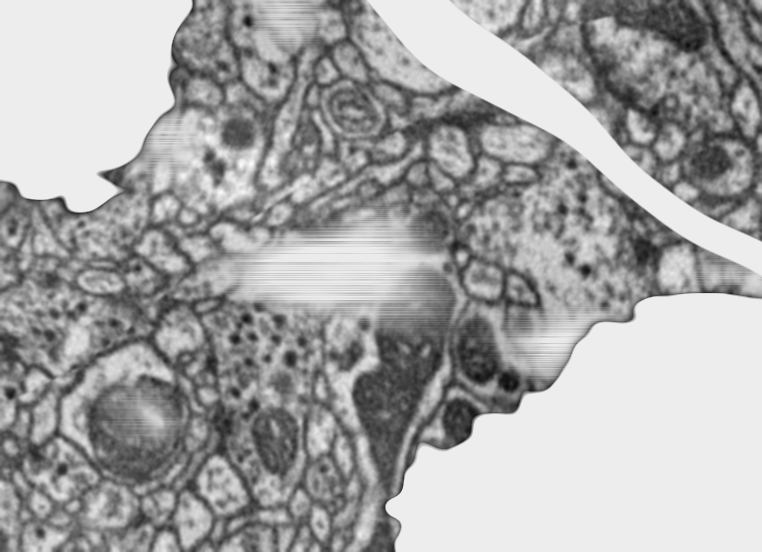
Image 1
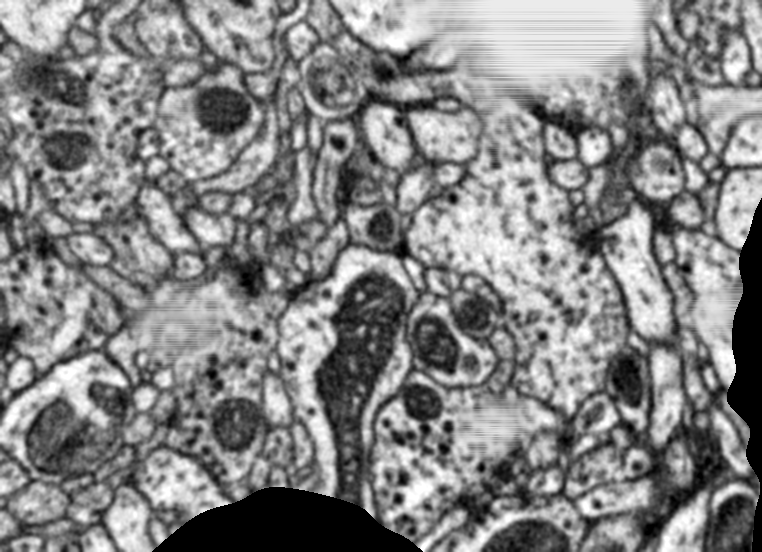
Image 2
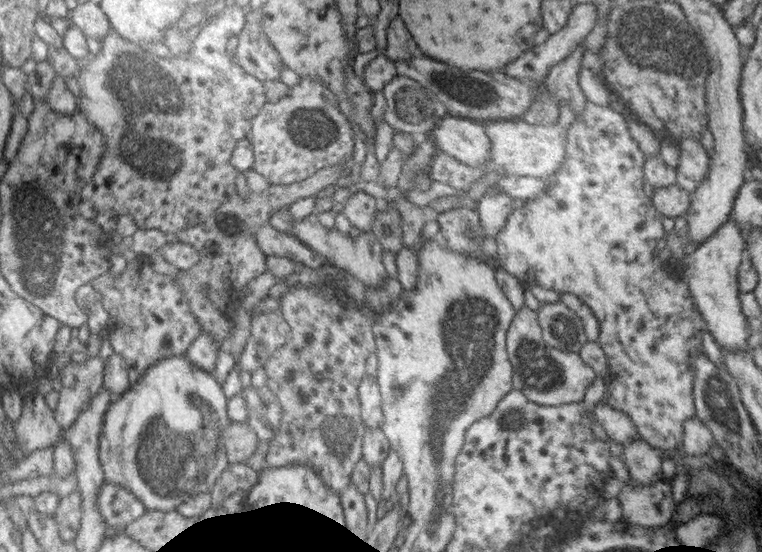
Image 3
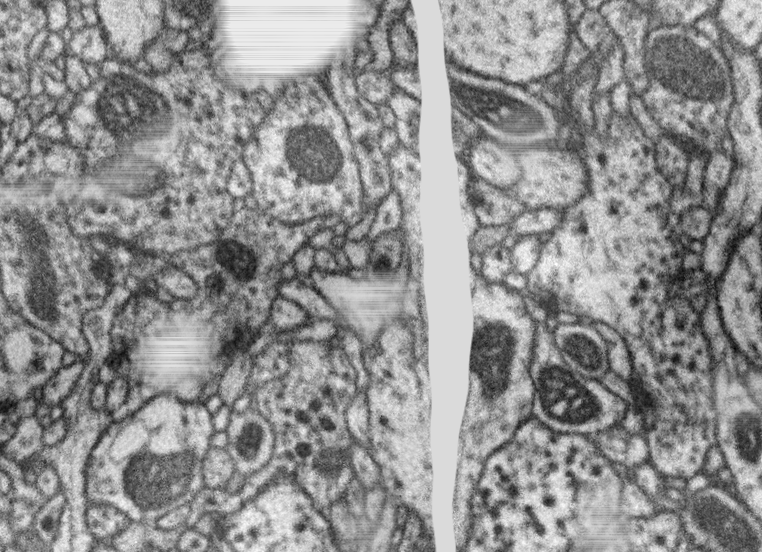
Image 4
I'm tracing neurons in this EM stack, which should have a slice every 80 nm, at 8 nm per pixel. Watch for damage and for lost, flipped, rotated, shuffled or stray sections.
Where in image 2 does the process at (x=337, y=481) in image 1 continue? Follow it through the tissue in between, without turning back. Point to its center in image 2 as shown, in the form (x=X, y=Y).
(x=279, y=445)

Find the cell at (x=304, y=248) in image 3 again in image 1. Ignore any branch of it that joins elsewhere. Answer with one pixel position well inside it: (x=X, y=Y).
(x=155, y=246)

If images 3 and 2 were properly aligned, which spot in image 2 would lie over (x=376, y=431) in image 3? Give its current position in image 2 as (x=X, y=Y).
(x=279, y=416)

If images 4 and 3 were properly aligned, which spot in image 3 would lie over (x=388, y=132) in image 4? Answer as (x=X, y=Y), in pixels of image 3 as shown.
(x=384, y=110)

